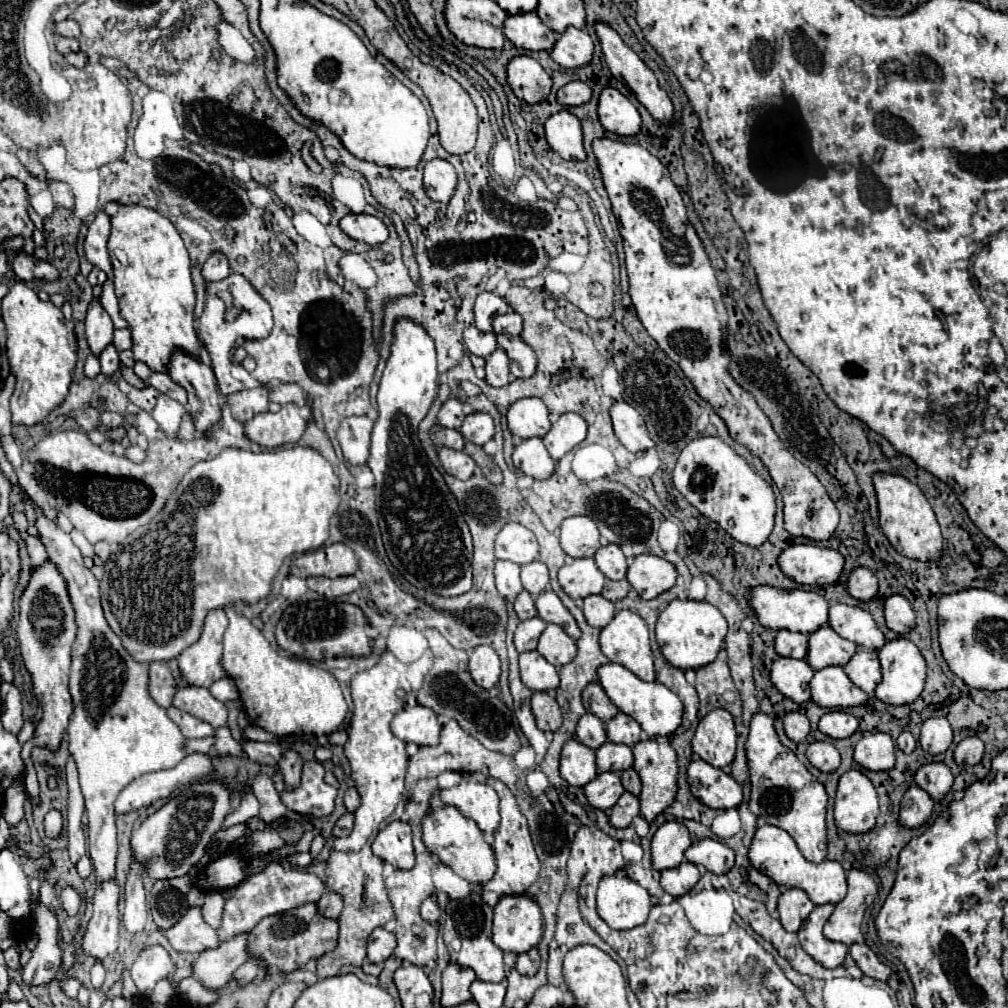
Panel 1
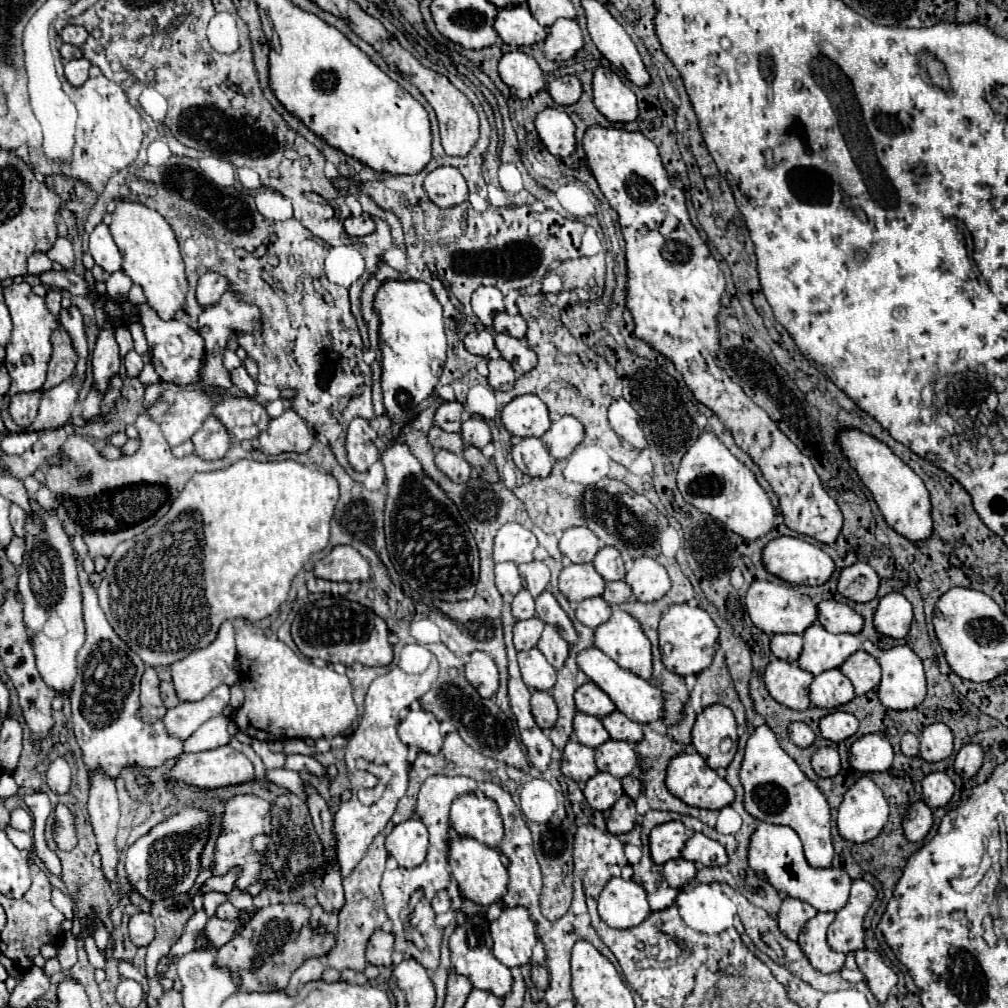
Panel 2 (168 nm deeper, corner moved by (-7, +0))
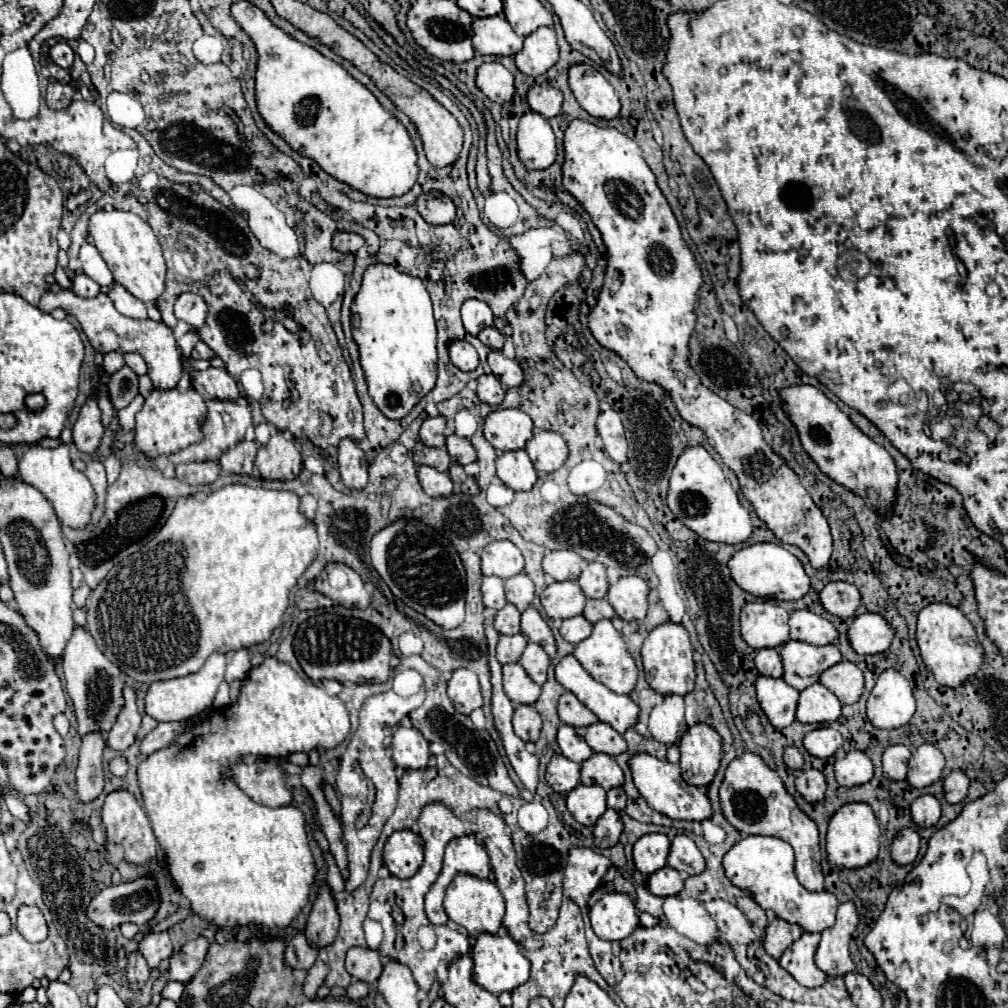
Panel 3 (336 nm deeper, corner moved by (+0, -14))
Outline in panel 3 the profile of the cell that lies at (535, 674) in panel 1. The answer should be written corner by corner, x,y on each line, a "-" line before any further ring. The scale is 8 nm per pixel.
504,664
504,692
514,704
534,704
540,696
540,686
530,680
526,670
520,664

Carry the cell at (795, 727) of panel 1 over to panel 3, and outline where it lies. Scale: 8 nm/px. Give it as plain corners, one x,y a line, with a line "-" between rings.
790,746
790,748
784,750
784,762
786,762
786,766
792,768
792,770
802,770
802,764
804,764
802,754
800,754
798,748
794,748
794,746

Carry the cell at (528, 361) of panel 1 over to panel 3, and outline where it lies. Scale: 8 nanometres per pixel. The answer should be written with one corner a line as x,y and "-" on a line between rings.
492,350
488,354
488,366
492,368
492,374
498,376
500,384
510,388
510,386
520,386
524,382
524,376
522,376
522,368
518,366
516,360
510,360
506,358
502,352
498,350

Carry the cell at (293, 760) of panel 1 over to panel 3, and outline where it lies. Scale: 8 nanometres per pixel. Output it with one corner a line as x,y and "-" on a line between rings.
322,886
304,930
308,944
316,950
330,946
338,934
338,924
340,924
340,918
336,912
334,896
330,894
328,886

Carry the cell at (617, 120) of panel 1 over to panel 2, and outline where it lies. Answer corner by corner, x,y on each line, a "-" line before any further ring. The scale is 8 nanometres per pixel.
599,66
593,74
593,100
597,110
609,122
633,122
637,120
637,98
621,82
621,78
609,68

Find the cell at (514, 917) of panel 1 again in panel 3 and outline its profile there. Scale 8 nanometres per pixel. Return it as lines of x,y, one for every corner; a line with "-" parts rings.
478,934
476,944
472,948
472,960
474,960
474,982
486,988
488,992
499,996
502,1006
511,1004
510,992
520,984
524,984
530,976
530,962
526,960
526,956
520,952
520,946
510,936

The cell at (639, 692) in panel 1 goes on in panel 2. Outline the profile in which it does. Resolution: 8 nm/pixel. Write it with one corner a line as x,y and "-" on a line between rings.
589,648
579,652
577,656
577,664
581,666
581,670
603,690
607,692
607,696
613,700
613,704
617,706
619,712
623,712
627,718
631,718
633,722
639,724
651,724
657,720
663,720
665,716
665,694
653,686
649,680
643,680
639,676
635,676
629,670
623,670
617,662
613,662
609,656
605,656
601,650
597,648

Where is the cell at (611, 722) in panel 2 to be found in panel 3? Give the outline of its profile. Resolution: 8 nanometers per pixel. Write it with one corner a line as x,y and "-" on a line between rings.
596,722
592,726
586,728
584,740
588,742
588,746
594,752
604,752
608,756
616,756
626,752
626,740
622,738
622,734
618,734
612,726
604,724
604,722

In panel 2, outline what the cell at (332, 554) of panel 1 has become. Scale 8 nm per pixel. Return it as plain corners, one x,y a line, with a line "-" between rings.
335,546
325,558
315,562
313,574
337,582
365,582
369,578
369,562
353,546

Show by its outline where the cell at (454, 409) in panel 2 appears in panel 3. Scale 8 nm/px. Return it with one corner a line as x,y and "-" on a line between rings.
442,416
436,418
426,418
420,426
420,442
424,442
426,446
434,446
434,448
442,448
444,446
444,428
446,428
446,420

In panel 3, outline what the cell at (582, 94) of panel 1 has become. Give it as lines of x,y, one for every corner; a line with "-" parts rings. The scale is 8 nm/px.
532,86
526,92
526,102
530,110
538,112
544,118
552,118
562,108
562,92
552,86

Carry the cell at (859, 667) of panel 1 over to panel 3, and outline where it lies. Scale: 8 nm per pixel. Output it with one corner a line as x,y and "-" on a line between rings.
842,660
822,672
820,684
824,684
842,704
854,704
864,690
864,676
856,664

